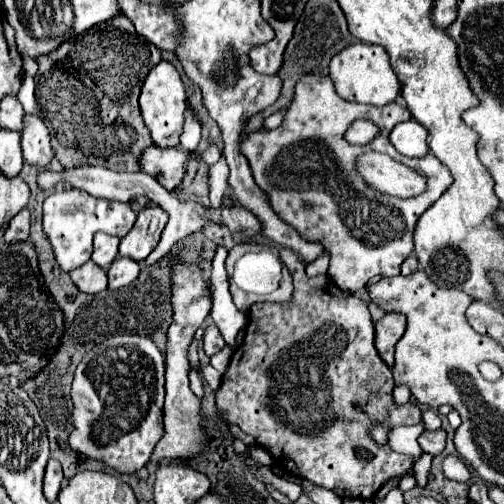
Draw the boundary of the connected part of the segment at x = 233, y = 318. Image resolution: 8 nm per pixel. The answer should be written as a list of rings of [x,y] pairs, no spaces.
[[[219,246],[217,256],[213,258],[213,272],[211,272],[211,280],[209,280],[209,292],[211,292],[209,318],[221,330],[225,342],[231,348],[235,348],[237,346],[237,334],[245,326],[247,318],[243,312],[239,312],[231,304],[227,272],[225,272],[225,264],[223,264],[225,258],[227,258],[227,250],[223,246]]]

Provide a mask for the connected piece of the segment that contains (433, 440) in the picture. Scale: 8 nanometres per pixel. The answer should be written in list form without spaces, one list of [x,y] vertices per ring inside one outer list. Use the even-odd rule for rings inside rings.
[[[443,428],[433,430],[433,432],[431,432],[431,430],[425,430],[425,432],[421,434],[421,438],[419,438],[419,444],[421,444],[423,452],[427,452],[427,454],[431,454],[431,456],[441,454],[443,448],[445,448],[445,430],[443,430]]]

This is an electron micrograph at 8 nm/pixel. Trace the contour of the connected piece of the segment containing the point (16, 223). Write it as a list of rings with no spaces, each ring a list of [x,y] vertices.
[[[23,208],[9,224],[7,232],[5,232],[5,240],[13,242],[13,240],[27,240],[29,236],[29,228],[31,228],[31,216],[29,210]]]

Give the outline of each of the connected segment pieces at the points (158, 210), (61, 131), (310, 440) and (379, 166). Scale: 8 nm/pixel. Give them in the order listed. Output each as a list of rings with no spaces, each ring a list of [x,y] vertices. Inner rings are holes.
[[[161,206],[143,208],[131,232],[121,240],[118,256],[143,262],[157,248],[161,240],[161,232],[167,224],[167,218],[169,216]]]
[[[117,16],[109,22],[97,24],[83,34],[65,40],[65,44],[59,44],[59,48],[55,48],[53,52],[37,58],[39,72],[35,76],[35,96],[39,104],[39,118],[51,130],[51,146],[65,170],[83,164],[105,166],[119,172],[139,170],[139,152],[153,144],[151,132],[141,118],[139,94],[147,74],[159,60],[159,48],[155,44],[149,44],[149,40],[145,40],[141,34],[137,34],[133,24],[125,16]]]
[[[289,254],[289,266],[295,266],[295,296],[291,296],[289,304],[258,302],[251,306],[251,316],[249,316],[249,324],[245,328],[243,344],[239,348],[235,348],[235,352],[231,356],[231,362],[227,366],[227,372],[223,374],[223,382],[221,382],[219,390],[217,390],[217,406],[225,414],[229,424],[237,424],[243,432],[253,436],[255,444],[259,444],[265,450],[269,450],[271,456],[275,458],[275,464],[285,468],[285,472],[289,472],[293,476],[299,476],[299,478],[305,478],[305,480],[309,480],[309,482],[313,482],[317,486],[323,486],[327,490],[333,490],[337,496],[343,496],[343,494],[345,496],[353,496],[353,498],[361,496],[361,500],[373,498],[375,492],[379,492],[379,488],[389,478],[393,478],[397,474],[403,474],[405,470],[411,468],[411,458],[393,452],[389,446],[373,444],[373,438],[369,436],[369,428],[373,426],[373,422],[381,422],[381,424],[387,424],[391,428],[399,426],[399,424],[418,424],[421,422],[421,410],[415,404],[397,406],[393,402],[393,396],[391,396],[393,386],[395,386],[393,384],[393,376],[391,376],[389,366],[381,360],[379,352],[375,350],[375,344],[373,344],[375,328],[373,328],[369,310],[367,310],[367,304],[363,300],[359,300],[357,296],[349,294],[349,292],[341,292],[327,276],[309,278],[305,274],[305,264],[297,258],[297,254]]]
[[[367,152],[359,156],[357,170],[371,188],[387,192],[391,196],[413,198],[425,192],[425,178],[421,174],[379,152]],[[419,188],[423,190],[419,192]]]

